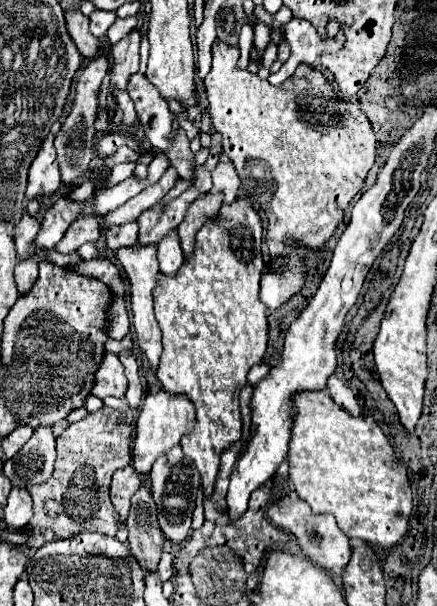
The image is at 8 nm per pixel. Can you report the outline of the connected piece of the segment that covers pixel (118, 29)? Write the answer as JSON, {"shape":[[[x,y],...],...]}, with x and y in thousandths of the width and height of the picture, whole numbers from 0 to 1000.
{"shape":[[[288,28],[288,31],[265,31],[261,38],[256,38],[256,45],[247,48],[247,68],[261,74],[261,71],[270,71],[284,58],[293,58],[297,51],[307,51],[307,45],[311,45],[311,28]]]}

